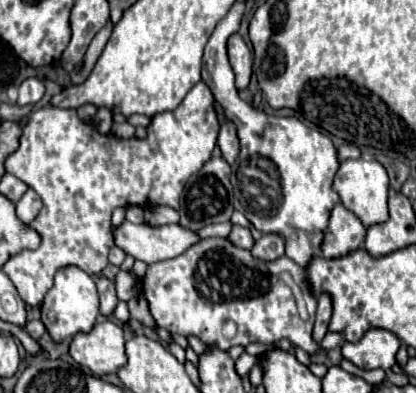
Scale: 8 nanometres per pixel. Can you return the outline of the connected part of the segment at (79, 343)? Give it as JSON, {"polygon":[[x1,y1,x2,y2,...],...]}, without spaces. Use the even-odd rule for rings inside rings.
{"polygon":[[106,320,96,324,88,334,76,334,70,344,70,356,96,376,118,372,126,364,122,326]]}

